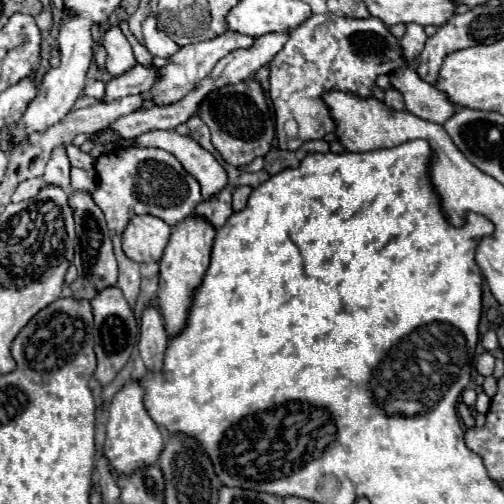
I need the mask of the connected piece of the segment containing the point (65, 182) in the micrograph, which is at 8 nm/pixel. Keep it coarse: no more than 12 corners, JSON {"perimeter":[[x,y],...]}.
{"perimeter":[[58,145],[44,171],[44,181],[70,189],[66,145]]}

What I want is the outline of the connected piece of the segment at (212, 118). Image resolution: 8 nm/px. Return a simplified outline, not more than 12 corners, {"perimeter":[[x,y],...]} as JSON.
{"perimeter":[[254,79],[222,87],[198,115],[232,167],[266,155],[274,125]]}

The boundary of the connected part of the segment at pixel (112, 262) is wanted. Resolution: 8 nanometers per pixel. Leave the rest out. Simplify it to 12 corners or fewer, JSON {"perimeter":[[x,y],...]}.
{"perimeter":[[88,193],[76,209],[76,301],[116,285],[116,257],[102,211]]}

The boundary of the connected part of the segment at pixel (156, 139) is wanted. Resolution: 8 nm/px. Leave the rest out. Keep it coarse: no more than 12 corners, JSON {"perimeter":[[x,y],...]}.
{"perimeter":[[148,131],[120,147],[172,153],[200,183],[204,199],[228,185],[226,171],[194,139]]}

